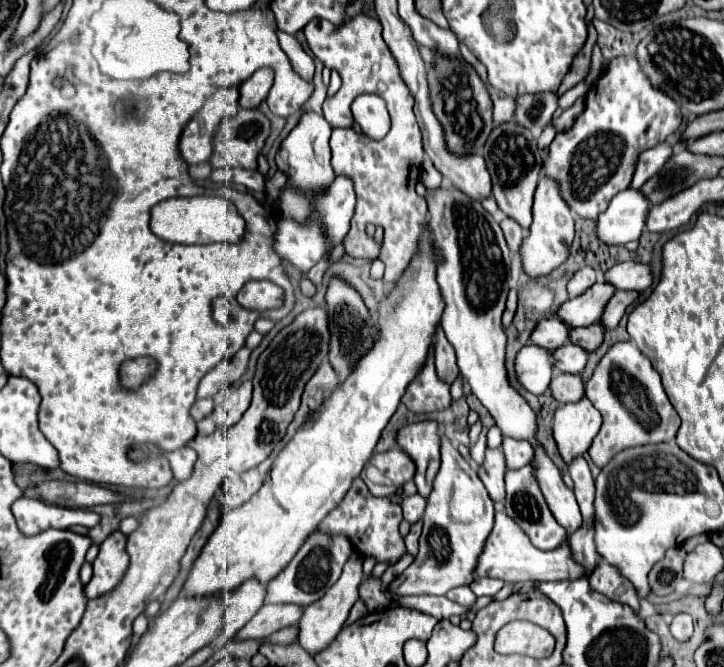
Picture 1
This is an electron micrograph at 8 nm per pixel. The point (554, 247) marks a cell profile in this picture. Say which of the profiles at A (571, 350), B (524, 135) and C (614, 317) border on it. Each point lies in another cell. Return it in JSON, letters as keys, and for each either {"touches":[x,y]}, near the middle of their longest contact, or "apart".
{"A":"apart","B":{"touches":[532,202]},"C":"apart"}

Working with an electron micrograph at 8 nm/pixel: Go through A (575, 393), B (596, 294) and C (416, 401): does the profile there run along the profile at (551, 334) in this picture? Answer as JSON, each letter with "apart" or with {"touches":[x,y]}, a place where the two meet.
{"A":"apart","B":{"touches":[562,321]},"C":"apart"}

